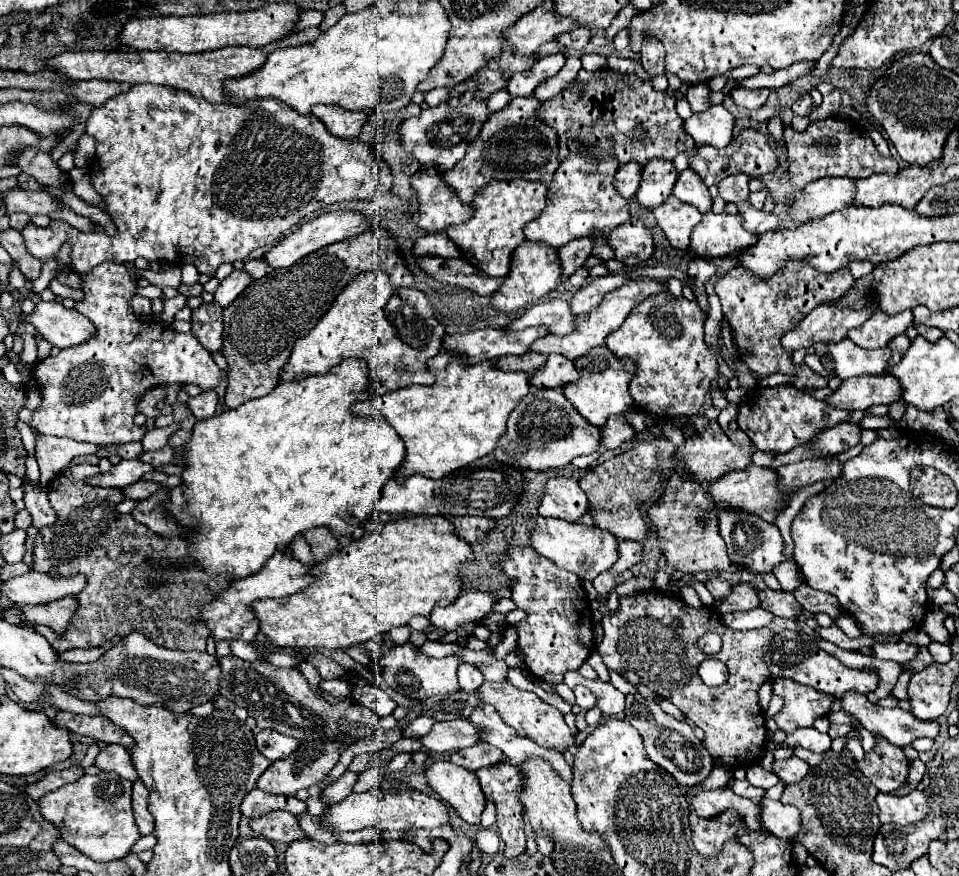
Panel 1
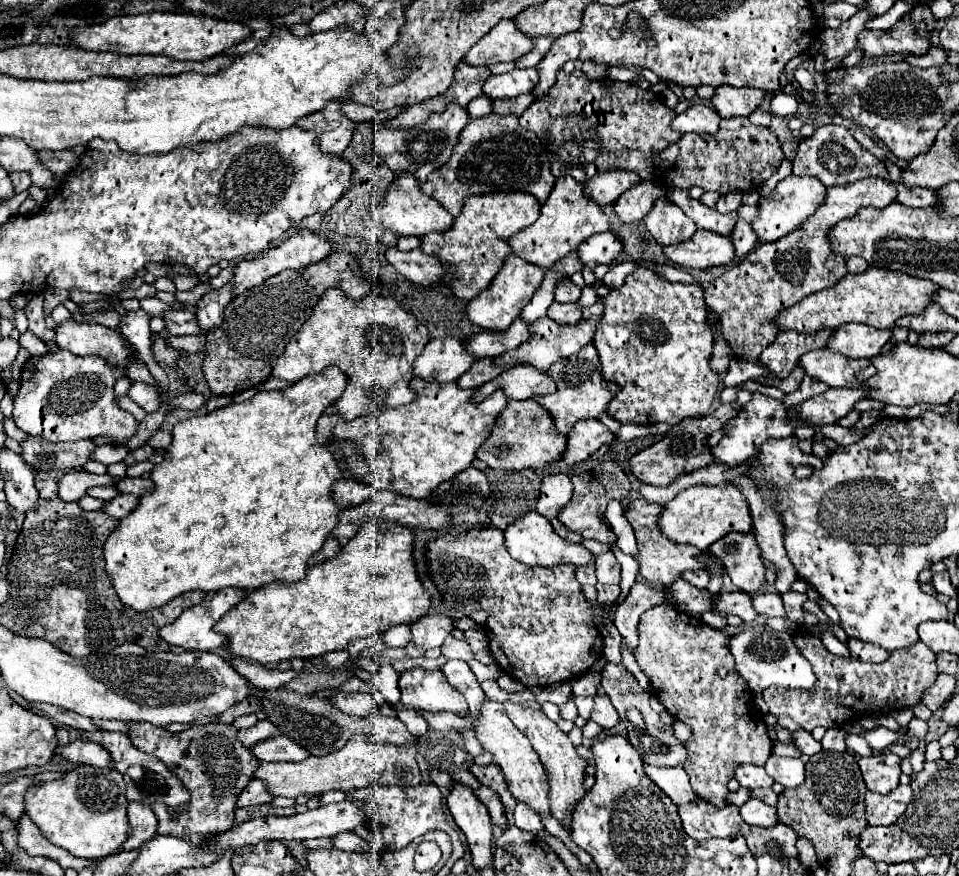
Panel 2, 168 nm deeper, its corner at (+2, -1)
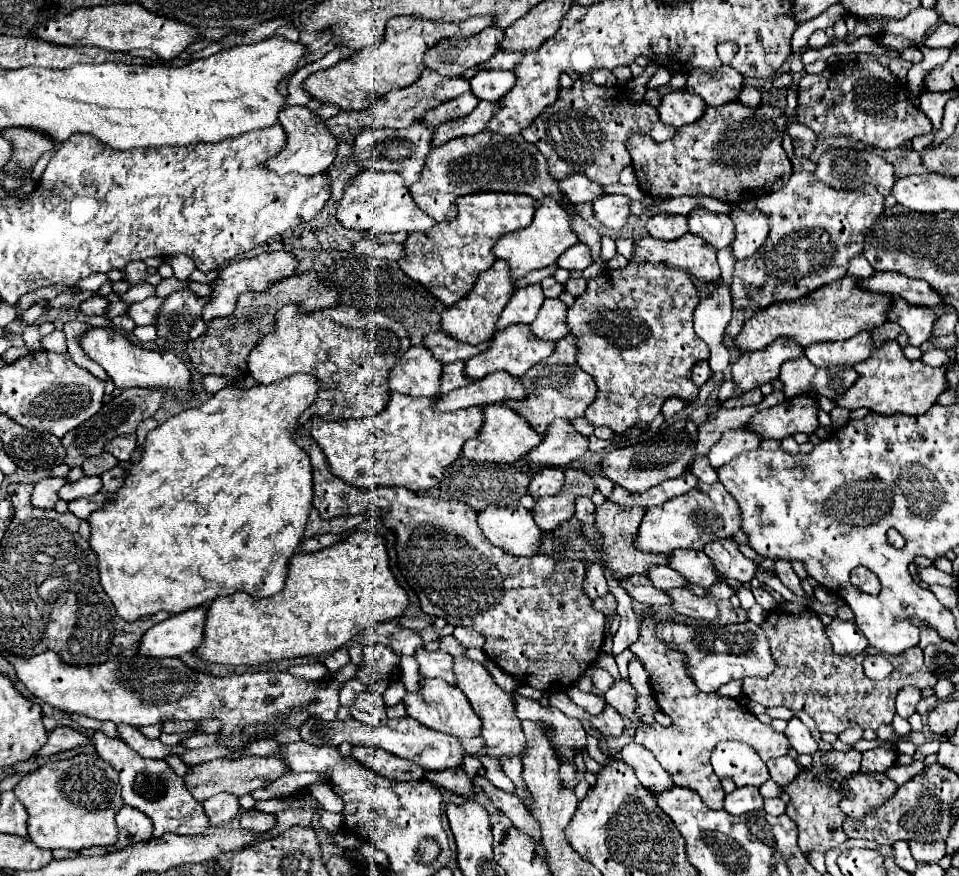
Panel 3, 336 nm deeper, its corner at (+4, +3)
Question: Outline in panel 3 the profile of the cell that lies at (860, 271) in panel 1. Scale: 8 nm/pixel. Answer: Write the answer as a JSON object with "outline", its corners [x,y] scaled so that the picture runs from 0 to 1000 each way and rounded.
{"outline":[[[895,290],[895,292],[891,292],[891,295],[886,297],[884,313],[886,313],[886,315],[893,315],[893,317],[907,317],[907,315],[911,313],[911,308],[909,308],[909,304],[905,301],[905,297],[903,297],[899,290]]]}

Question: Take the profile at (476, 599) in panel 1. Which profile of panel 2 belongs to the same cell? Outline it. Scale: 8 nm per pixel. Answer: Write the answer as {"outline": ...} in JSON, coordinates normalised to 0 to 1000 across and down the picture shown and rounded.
{"outline":[[[446,701],[436,710],[432,710],[428,717],[430,717],[432,735],[442,742],[461,737],[463,731],[471,724],[471,719],[475,719],[473,705],[463,701]]]}

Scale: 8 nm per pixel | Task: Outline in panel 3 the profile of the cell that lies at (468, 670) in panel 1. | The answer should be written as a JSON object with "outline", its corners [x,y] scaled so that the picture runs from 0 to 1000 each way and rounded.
{"outline":[[[438,740],[438,744],[434,744],[432,751],[438,760],[438,774],[461,774],[467,781],[475,779],[475,772],[471,767],[473,753],[465,744],[461,744],[461,742],[448,744],[444,740]]]}

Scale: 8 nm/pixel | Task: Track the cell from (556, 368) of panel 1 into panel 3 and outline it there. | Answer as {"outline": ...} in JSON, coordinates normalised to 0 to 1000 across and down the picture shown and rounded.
{"outline":[[[513,425],[484,443],[471,445],[467,450],[457,450],[453,466],[457,470],[473,470],[490,463],[521,461],[534,454],[542,457],[546,452],[548,452],[548,445],[536,429],[532,429],[530,425]]]}

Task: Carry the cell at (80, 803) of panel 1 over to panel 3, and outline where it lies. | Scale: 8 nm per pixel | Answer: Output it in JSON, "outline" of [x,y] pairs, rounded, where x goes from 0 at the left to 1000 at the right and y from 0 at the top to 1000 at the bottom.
{"outline":[[[79,861],[71,868],[50,870],[27,884],[15,897],[17,911],[29,927],[29,957],[48,970],[86,970],[94,966],[119,966],[123,947],[119,932],[129,920],[119,877],[100,861]]]}

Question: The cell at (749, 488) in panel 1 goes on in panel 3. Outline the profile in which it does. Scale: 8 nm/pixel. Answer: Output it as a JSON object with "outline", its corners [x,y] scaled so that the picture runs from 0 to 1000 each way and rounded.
{"outline":[[[728,550],[728,555],[724,555],[711,566],[705,566],[688,578],[674,580],[674,587],[661,612],[661,621],[665,628],[678,632],[699,632],[705,626],[732,628],[736,619],[763,614],[770,605],[772,605],[772,584],[767,571],[759,562],[755,562],[755,555],[751,555],[751,550],[745,553]]]}

